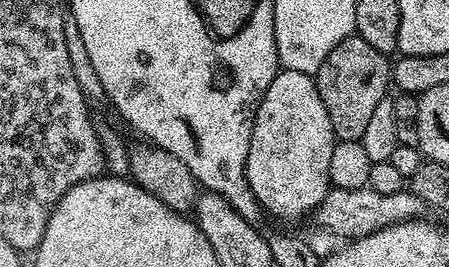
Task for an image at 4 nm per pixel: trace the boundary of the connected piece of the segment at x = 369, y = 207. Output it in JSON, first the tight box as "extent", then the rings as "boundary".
{"extent":[313,187,425,240],"boundary":[[[332,187],[327,192],[323,203],[313,212],[313,220],[319,227],[340,235],[340,240],[360,239],[369,233],[377,233],[389,225],[410,223],[424,214],[425,208],[421,197],[417,197],[409,189],[397,193],[377,193],[372,187],[361,189],[341,189]]]}

